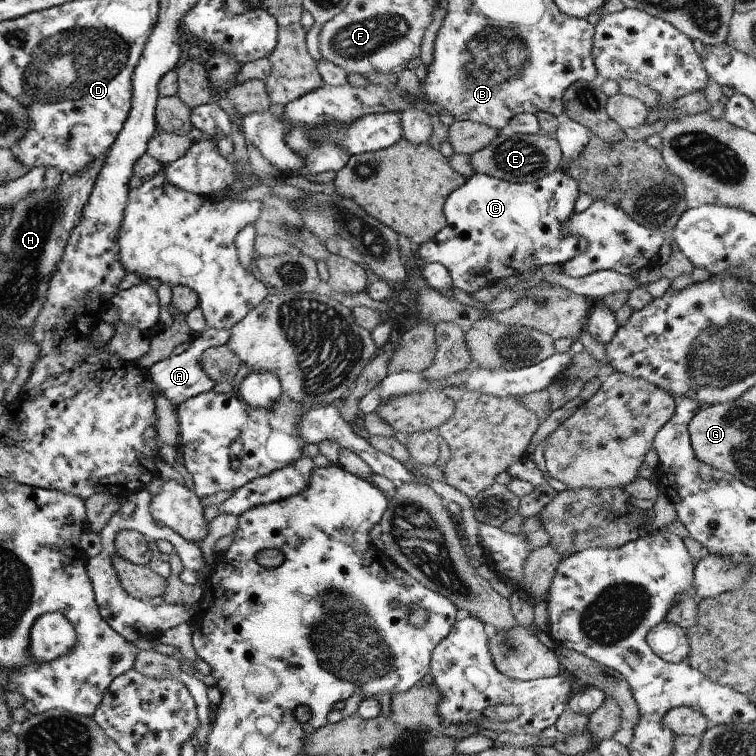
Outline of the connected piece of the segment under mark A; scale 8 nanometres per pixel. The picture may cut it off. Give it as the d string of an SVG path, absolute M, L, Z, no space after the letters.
M208 327L207 330L202 330L201 334L190 342L191 344L185 348L184 352L175 356L168 356L150 366L147 373L149 374L151 382L153 382L155 386L159 386L157 390L161 392L161 396L167 398L167 400L171 402L171 406L175 407L179 402L185 402L187 398L211 391L214 383L207 374L203 372L203 368L201 368L201 364L199 364L199 358L201 358L201 354L203 354L207 348L223 346L227 344L227 340L229 340L228 330L217 330L211 327Z

